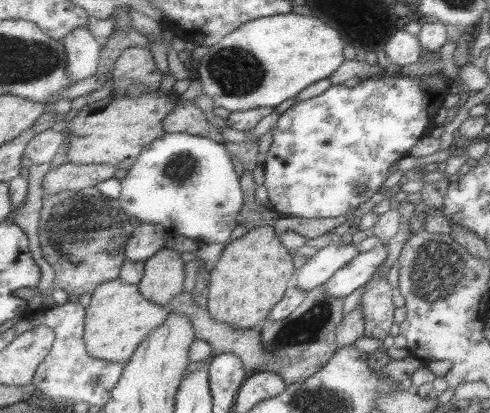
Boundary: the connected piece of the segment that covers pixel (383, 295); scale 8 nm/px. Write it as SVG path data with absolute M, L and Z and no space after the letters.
M375 272L366 284L359 299L364 320L364 336L383 340L394 324L393 311L396 308L391 303L391 297L398 291L388 285L385 274L380 276L378 272Z

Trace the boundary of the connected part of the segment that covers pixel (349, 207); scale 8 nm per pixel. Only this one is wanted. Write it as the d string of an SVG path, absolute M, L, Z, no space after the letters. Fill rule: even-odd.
M438 50L435 52L423 52L420 55L420 60L415 62L418 64L418 69L422 74L414 74L409 76L406 72L402 72L402 67L399 72L386 73L377 76L371 75L369 78L363 78L353 85L353 87L347 87L344 84L330 84L327 90L324 90L319 96L308 98L307 100L295 101L288 109L282 112L277 119L277 122L273 125L270 132L272 133L272 142L270 147L265 153L265 159L262 163L264 169L263 187L267 189L267 198L269 199L269 206L273 211L281 214L285 217L296 218L336 218L339 216L348 216L351 214L360 204L367 202L374 194L376 194L381 187L381 184L386 180L390 173L394 169L394 164L404 156L405 152L409 152L409 149L423 137L423 132L430 128L430 123L435 120L437 109L441 108L441 103L444 97L447 95L449 86L453 86L453 80L443 78L441 75L442 64L439 60ZM355 186L365 186L363 193L357 193L355 195Z

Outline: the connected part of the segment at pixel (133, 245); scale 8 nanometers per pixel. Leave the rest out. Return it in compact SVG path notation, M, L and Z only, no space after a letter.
M140 223L139 227L134 228L129 242L124 244L125 259L131 262L145 262L165 247L167 238L167 231L160 225Z

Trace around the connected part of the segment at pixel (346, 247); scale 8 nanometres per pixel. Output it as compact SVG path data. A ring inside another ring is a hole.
M350 240L346 243L330 242L328 246L307 258L307 262L301 268L295 270L290 285L307 292L323 284L338 268L345 266L359 254L357 246Z

